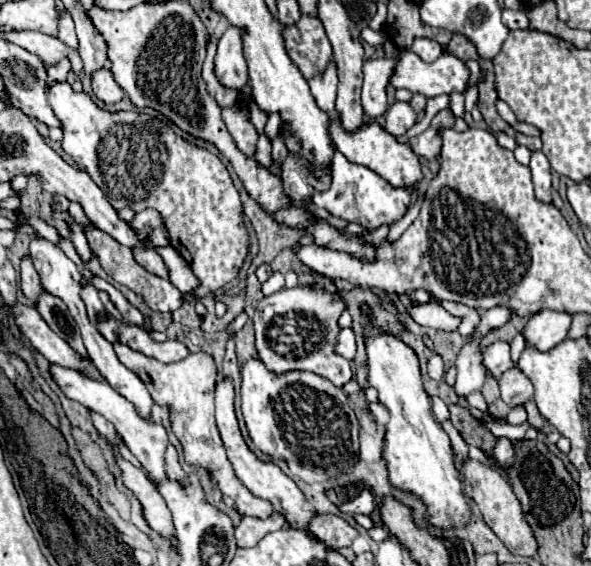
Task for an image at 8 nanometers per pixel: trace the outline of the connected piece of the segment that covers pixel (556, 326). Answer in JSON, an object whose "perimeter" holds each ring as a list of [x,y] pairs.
{"perimeter":[[[547,309],[539,311],[527,321],[523,329],[525,345],[533,349],[549,351],[553,349],[553,345],[559,345],[567,337],[569,325],[571,325],[569,313],[547,311]]]}

